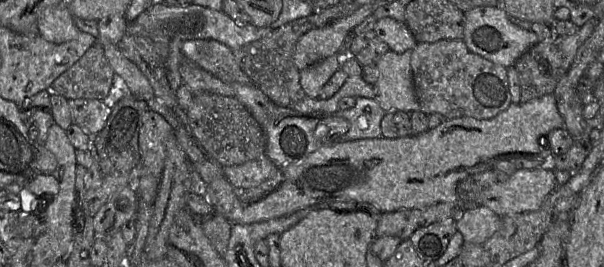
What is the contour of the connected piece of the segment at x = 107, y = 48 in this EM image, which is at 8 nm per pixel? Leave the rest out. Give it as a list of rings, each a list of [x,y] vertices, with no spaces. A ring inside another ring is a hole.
[[[103,44],[104,53],[113,71],[126,83],[129,94],[148,101],[154,97],[153,89],[138,66],[126,58],[115,44]]]

